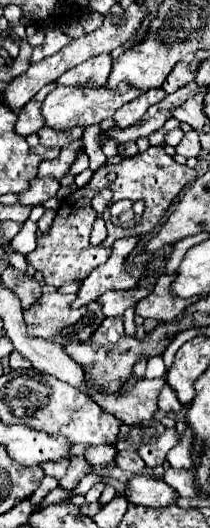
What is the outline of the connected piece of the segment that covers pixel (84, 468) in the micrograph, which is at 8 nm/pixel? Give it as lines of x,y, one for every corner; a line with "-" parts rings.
72,456
72,462
70,462
70,466
68,466
68,472
66,472
66,476
60,480
60,486
66,488
66,490
72,490
72,488
76,488
76,484
78,484
84,476
88,476
90,472
92,472
92,466
88,464
88,460
86,460
84,456

